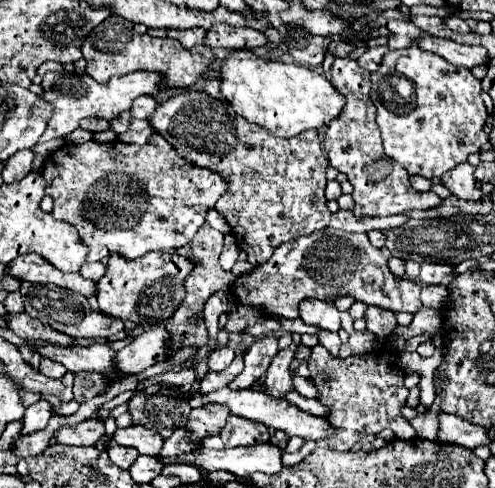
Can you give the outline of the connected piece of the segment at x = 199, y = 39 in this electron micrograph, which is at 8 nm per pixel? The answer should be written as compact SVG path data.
M198 27L186 30L169 29L167 31L167 36L174 38L174 40L178 40L178 42L180 42L182 46L186 46L186 48L192 48L192 46L204 44L206 32L204 32L203 28Z

